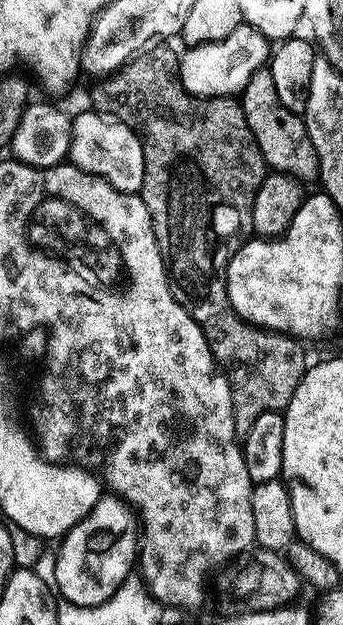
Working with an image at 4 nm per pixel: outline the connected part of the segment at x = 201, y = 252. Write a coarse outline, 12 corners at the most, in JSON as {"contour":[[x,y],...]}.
{"contour":[[147,48],[93,108],[142,140],[140,196],[176,303],[227,368],[236,431],[308,368],[251,325],[228,263],[268,166],[234,97]]}

